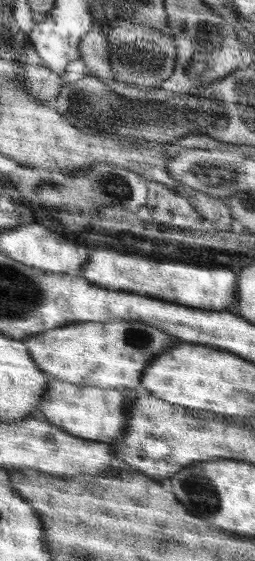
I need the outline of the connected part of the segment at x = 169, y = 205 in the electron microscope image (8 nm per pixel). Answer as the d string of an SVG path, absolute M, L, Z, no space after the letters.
M148 181L148 186L146 206L151 213L151 221L174 227L190 227L201 219L186 196L162 183Z

